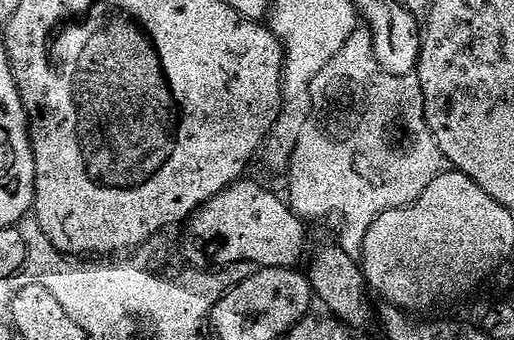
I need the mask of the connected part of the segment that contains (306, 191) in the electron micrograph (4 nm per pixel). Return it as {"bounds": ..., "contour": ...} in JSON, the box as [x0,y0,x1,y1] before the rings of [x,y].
{"bounds":[289,27,440,259],"contour":[[[359,27],[352,31],[352,35],[348,35],[348,43],[336,51],[328,67],[324,67],[324,71],[312,79],[310,98],[312,111],[308,115],[308,123],[304,123],[304,131],[300,131],[296,151],[290,160],[289,200],[294,212],[303,219],[322,217],[325,213],[338,217],[338,225],[342,230],[336,238],[337,244],[344,255],[358,259],[361,258],[364,239],[373,221],[382,212],[413,204],[440,172],[440,157],[429,132],[414,133],[403,149],[394,149],[394,125],[400,124],[405,117],[422,113],[422,84],[417,76],[397,77],[384,71],[376,59],[370,30]]]}

